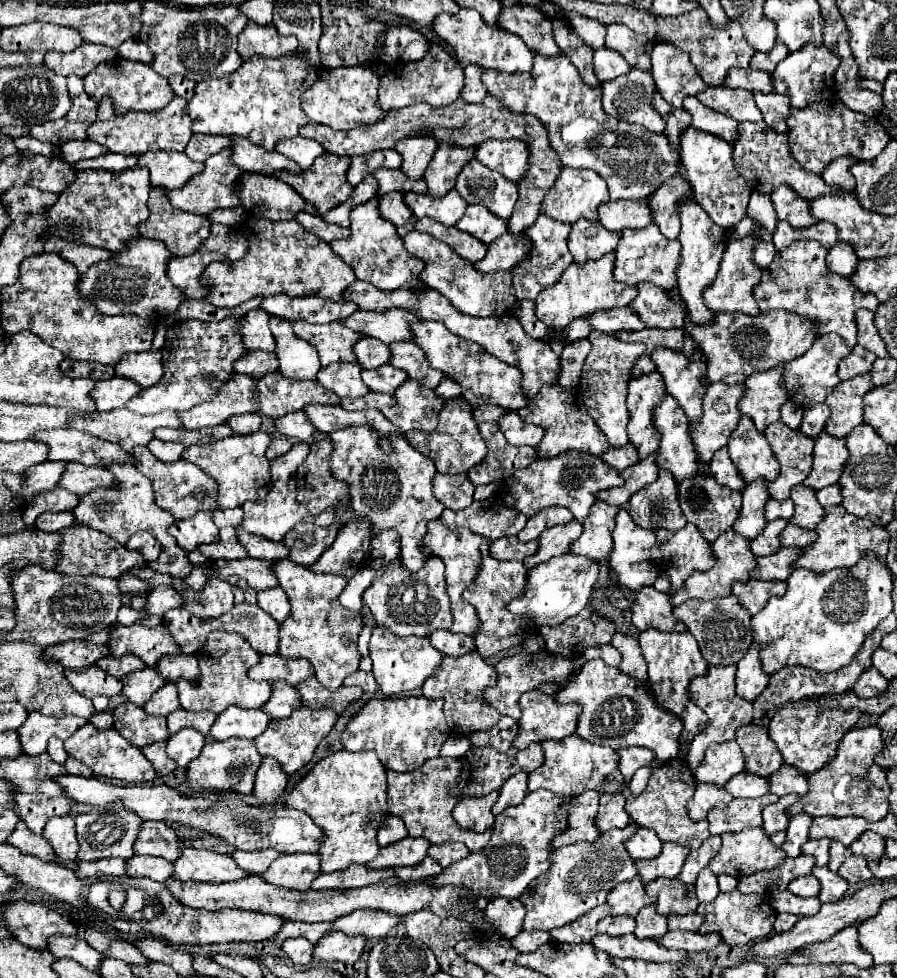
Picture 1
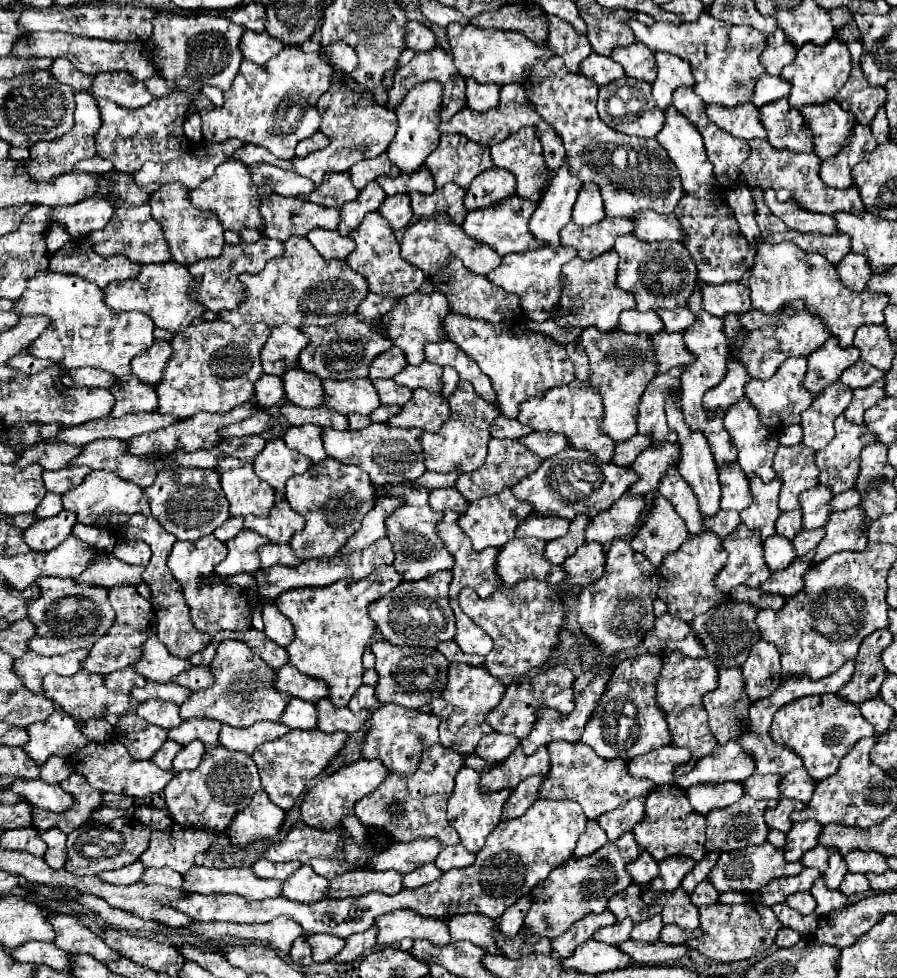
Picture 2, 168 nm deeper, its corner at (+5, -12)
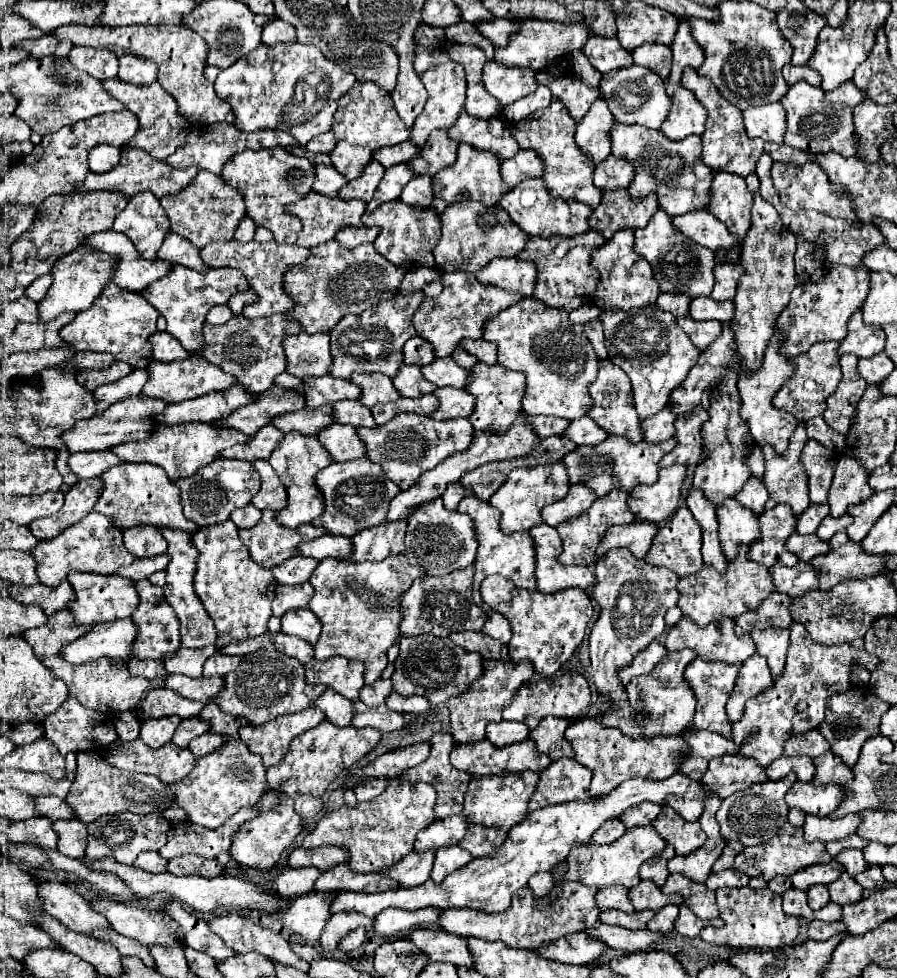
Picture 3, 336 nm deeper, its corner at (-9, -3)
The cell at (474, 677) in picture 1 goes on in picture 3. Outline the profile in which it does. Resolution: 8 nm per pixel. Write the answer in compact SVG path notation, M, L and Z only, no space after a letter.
M484 661L484 673L480 679L476 679L460 697L454 697L450 703L450 733L458 743L472 743L482 741L486 737L486 725L488 723L500 723L502 721L502 709L510 699L514 699L520 685L528 683L534 675L534 669L530 663L512 663L512 661Z

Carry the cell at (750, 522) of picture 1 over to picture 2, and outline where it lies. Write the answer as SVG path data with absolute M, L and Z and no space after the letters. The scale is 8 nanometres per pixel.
M750 476L748 480L754 502L740 512L740 518L750 528L760 530L762 540L766 540L768 536L776 534L776 520L782 514L782 510L778 508L778 494L782 488L782 480L774 478L768 484L758 480L758 476Z

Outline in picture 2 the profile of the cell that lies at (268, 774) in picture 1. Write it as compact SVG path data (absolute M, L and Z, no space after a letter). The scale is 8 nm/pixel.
M258 790L250 806L246 806L232 818L228 826L230 846L244 852L254 842L272 840L274 836L278 836L284 818L284 810L276 808L276 804L268 800L268 794L264 790Z

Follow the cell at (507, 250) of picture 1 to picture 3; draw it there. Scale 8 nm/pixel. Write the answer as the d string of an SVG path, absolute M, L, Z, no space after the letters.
M586 231L574 237L530 237L526 247L518 253L518 259L532 261L537 269L537 283L534 297L540 303L548 303L550 307L558 307L562 311L572 311L594 297L594 289L598 283L598 271L590 267L590 251L604 245L604 237L598 231Z

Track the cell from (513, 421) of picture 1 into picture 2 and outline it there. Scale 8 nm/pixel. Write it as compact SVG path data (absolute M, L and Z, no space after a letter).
M532 432L530 436L524 436L524 440L520 440L520 442L524 446L528 446L528 450L536 452L536 456L540 456L542 460L546 460L570 446L568 438L562 434L556 434L556 432Z

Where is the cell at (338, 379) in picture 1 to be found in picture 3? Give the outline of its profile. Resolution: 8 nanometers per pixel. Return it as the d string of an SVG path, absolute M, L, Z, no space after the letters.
M354 373L350 381L362 389L362 395L358 401L364 407L374 407L378 403L392 403L394 399L400 397L392 385L392 379L382 373L370 373L370 375Z

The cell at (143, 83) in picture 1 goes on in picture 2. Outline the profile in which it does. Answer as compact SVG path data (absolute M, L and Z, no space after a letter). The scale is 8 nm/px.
M126 72L98 74L88 94L94 98L112 100L128 110L138 110L152 100L152 94L148 92L148 88L140 84L134 76L128 76Z

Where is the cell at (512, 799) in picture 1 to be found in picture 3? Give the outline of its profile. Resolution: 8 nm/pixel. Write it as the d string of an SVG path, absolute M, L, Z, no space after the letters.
M560 759L550 763L550 767L540 773L540 781L530 797L528 811L576 799L590 799L590 795L586 795L590 779L592 771L582 767L576 759Z

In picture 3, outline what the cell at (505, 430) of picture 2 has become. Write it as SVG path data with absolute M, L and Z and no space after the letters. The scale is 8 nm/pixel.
M528 415L526 423L532 425L532 431L538 437L550 437L550 435L562 435L570 421L560 419L560 417L552 417L552 415L534 415L534 417Z

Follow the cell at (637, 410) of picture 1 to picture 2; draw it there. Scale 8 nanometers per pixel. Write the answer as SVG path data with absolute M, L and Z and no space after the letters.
M682 366L672 368L666 374L658 374L648 384L644 400L640 402L638 432L648 432L654 438L654 444L660 444L660 440L670 440L670 442L678 440L676 432L668 428L664 404L670 398L670 392L680 388L680 374Z

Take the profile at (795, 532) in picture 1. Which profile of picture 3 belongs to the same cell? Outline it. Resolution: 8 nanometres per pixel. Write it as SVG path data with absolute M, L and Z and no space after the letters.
M828 515L828 517L826 517L826 519L820 523L820 527L818 527L816 535L818 535L822 541L830 541L834 533L838 533L838 531L846 529L850 523L852 523L850 515L842 515L840 519L836 519L836 517Z

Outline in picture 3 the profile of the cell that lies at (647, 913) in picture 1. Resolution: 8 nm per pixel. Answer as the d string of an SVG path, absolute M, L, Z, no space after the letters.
M666 905L662 907L648 923L650 931L658 931L658 933L672 933L674 931L674 921L678 917L678 905Z

